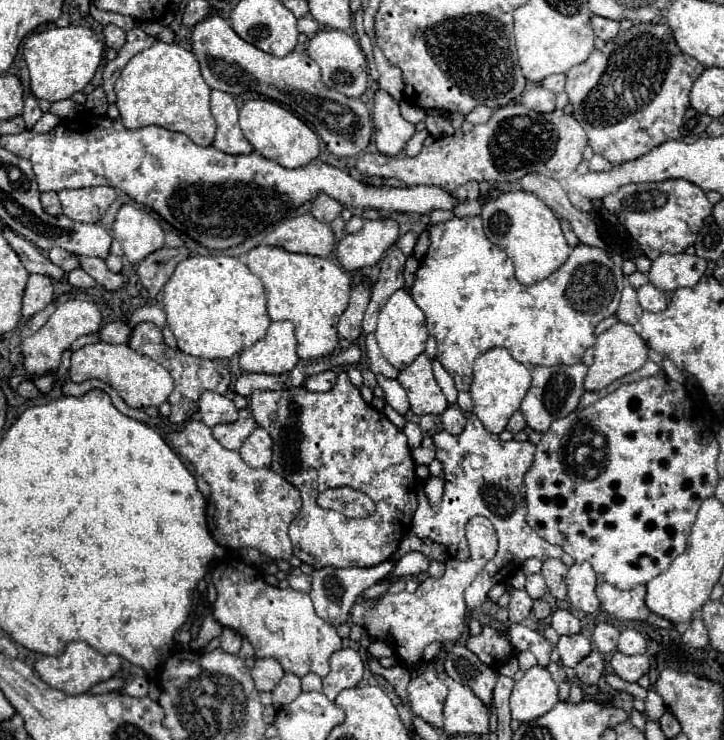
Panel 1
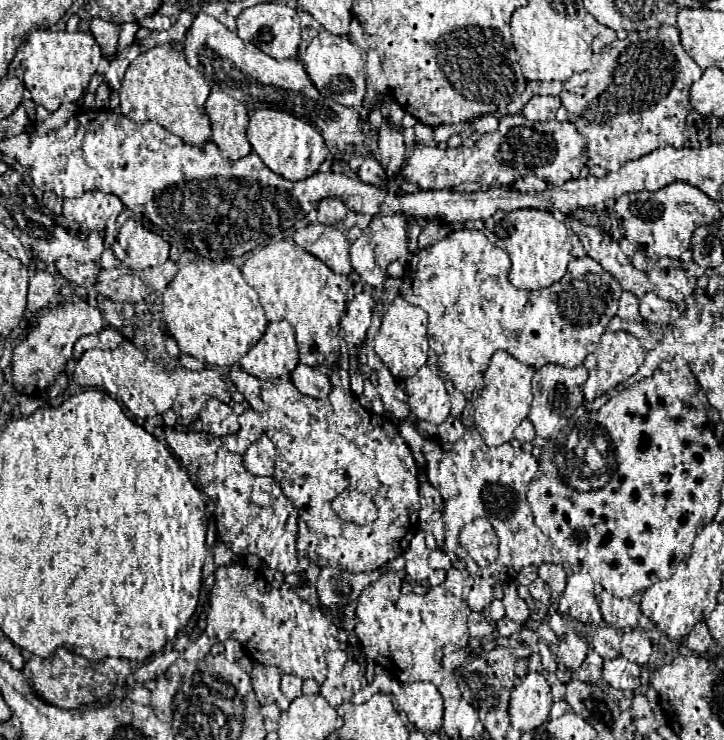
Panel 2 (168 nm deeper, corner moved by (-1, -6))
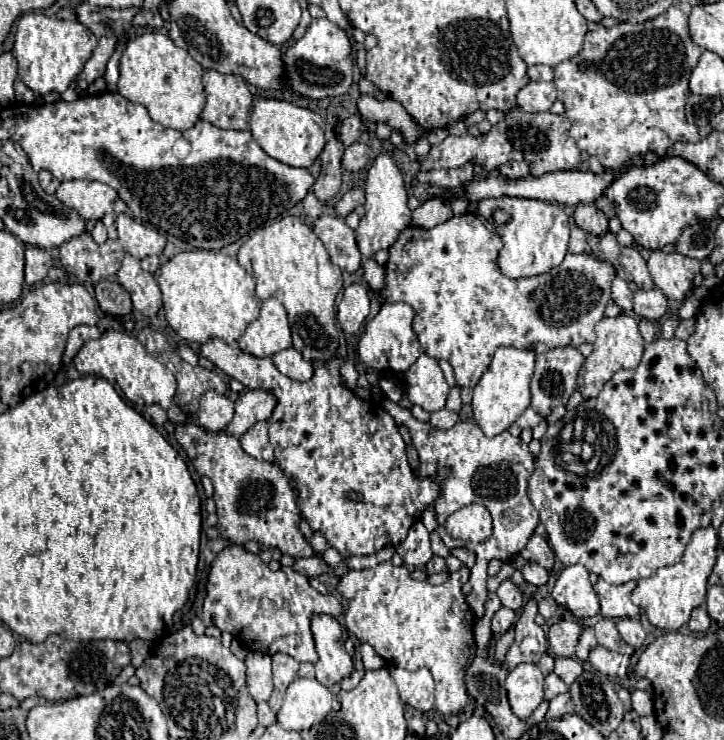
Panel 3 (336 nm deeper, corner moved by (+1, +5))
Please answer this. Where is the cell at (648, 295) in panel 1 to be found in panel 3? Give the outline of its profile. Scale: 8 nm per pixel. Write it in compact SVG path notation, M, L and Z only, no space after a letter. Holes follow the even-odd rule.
M648 289L648 291L636 291L634 295L634 313L638 317L656 321L666 315L668 301L660 289Z

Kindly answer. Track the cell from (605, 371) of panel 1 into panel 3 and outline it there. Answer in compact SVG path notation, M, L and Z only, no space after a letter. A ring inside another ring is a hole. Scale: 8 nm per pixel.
M618 315L614 319L604 317L598 325L596 325L596 341L594 341L594 351L592 355L586 359L580 375L578 375L578 389L580 393L590 399L594 395L598 395L604 387L606 381L610 381L610 377L620 371L620 369L634 369L640 363L640 357L644 353L644 339L638 331L638 321L634 317L628 315Z

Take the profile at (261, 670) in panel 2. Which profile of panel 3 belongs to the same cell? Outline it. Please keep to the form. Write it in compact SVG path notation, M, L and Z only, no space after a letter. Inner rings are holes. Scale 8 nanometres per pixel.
M250 651L246 655L246 681L248 681L248 691L254 697L256 703L268 701L272 695L272 657L266 653Z

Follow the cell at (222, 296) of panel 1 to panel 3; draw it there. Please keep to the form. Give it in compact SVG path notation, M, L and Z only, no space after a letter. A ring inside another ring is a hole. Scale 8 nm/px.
M194 249L174 255L160 267L158 285L162 291L164 313L170 327L188 343L202 345L212 339L222 339L234 345L246 327L258 319L262 299L254 293L254 279L238 265L236 257L216 251Z

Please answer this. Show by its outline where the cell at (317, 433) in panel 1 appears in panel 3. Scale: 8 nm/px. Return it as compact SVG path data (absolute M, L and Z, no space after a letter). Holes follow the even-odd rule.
M212 339L200 347L200 355L210 359L218 369L222 369L228 377L240 381L248 389L266 389L276 397L276 407L272 417L268 419L270 429L270 445L274 447L276 463L284 471L284 475L292 481L292 489L298 497L298 509L302 519L308 521L314 533L322 533L342 557L352 555L372 555L386 545L398 545L406 539L406 533L414 521L420 519L426 505L438 495L420 495L422 481L414 475L414 471L406 457L406 443L398 433L396 421L384 411L384 425L378 427L370 419L370 403L358 399L355 393L342 385L340 367L342 359L332 359L320 367L316 367L314 377L308 383L292 381L282 375L270 357L254 357L242 353L238 345L226 345L220 339ZM348 491L358 491L364 495L362 503L354 503L346 499Z

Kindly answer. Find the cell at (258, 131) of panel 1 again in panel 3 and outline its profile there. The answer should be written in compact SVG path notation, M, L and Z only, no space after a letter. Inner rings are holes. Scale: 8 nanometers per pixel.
M262 99L254 105L250 115L250 133L256 143L276 161L290 167L310 167L324 149L324 121L318 113L298 107L288 101Z

